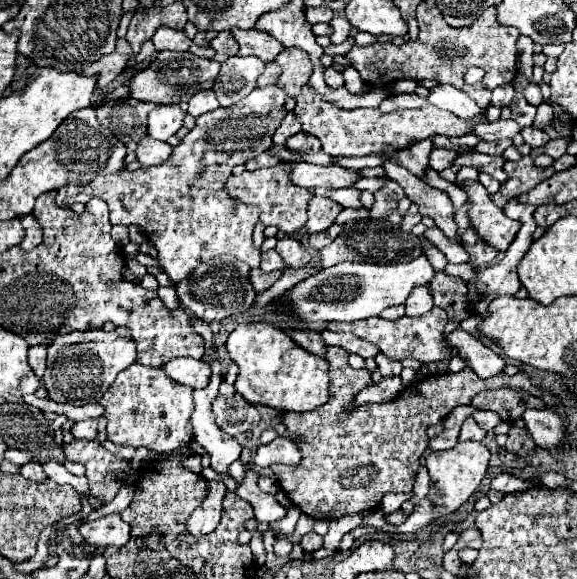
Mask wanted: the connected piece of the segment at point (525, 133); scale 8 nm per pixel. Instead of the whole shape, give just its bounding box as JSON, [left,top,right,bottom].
[521,128,549,148]

